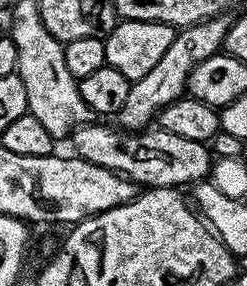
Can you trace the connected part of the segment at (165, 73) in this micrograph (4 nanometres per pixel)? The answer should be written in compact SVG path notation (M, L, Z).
M224 17L207 19L189 27L177 30L174 41L170 41L170 49L158 60L158 65L146 73L146 77L135 80L131 84L126 103L122 105L118 114L118 123L123 130L139 133L149 126L148 123L157 118L166 105L185 94L188 78L199 63L206 61L206 57L217 54L224 46L224 38L228 32L229 20Z

